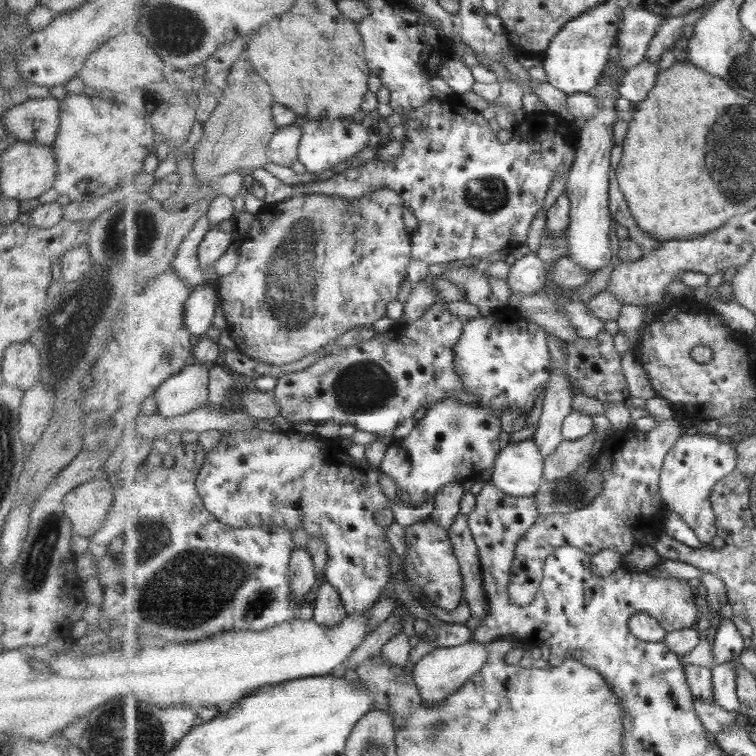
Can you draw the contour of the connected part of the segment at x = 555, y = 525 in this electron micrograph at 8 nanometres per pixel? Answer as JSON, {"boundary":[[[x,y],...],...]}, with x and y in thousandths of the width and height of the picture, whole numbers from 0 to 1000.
{"boundary":[[[894,553],[885,556],[874,556],[869,561],[866,569],[861,571],[819,571],[819,579],[811,579],[808,587],[808,603],[803,616],[808,619],[806,627],[798,628],[798,649],[795,649],[774,672],[767,672],[761,677],[737,679],[721,681],[710,687],[710,690],[692,708],[687,721],[684,721],[684,731],[681,731],[677,757],[675,757],[675,792],[687,802],[697,802],[708,791],[716,772],[720,747],[724,737],[737,725],[754,721],[769,726],[779,735],[800,728],[808,726],[816,729],[824,737],[832,734],[843,722],[843,718],[853,710],[872,709],[877,705],[877,693],[856,693],[858,685],[866,685],[869,677],[877,675],[877,660],[873,649],[873,635],[881,603],[896,589],[896,583],[901,581],[905,569],[896,558]]]}

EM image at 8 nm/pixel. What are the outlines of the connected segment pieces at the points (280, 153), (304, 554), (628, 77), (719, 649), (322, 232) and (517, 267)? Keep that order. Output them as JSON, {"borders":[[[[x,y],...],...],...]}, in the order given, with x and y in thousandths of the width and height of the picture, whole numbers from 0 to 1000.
{"borders":[[[[382,165],[368,168],[365,179],[358,187],[354,208],[357,214],[369,220],[388,220],[397,212],[397,188],[402,179],[399,167]]],[[[392,725],[384,743],[384,762],[389,794],[402,800],[403,786],[415,780],[421,770],[419,750],[406,725]]],[[[856,78],[845,87],[832,91],[817,114],[820,127],[832,132],[836,139],[856,132],[858,123],[868,114],[873,95],[870,85]]],[[[955,816],[948,824],[944,847],[946,880],[976,872],[991,853],[988,845],[980,841],[978,829],[970,825],[970,820]]],[[[515,249],[495,251],[478,262],[459,265],[451,259],[433,257],[393,258],[382,265],[349,271],[340,283],[339,291],[332,296],[329,310],[321,316],[320,335],[313,357],[308,362],[287,369],[291,382],[292,407],[302,423],[303,442],[310,450],[315,463],[339,479],[349,481],[385,481],[401,476],[409,468],[417,468],[429,462],[429,458],[440,456],[452,451],[458,440],[467,434],[491,431],[499,423],[512,419],[515,399],[528,394],[533,370],[540,368],[540,354],[545,348],[545,307],[538,306],[538,296],[533,294],[534,261]]],[[[700,333],[677,351],[672,374],[679,393],[702,392],[720,384],[725,373],[724,348],[710,333]]]]}

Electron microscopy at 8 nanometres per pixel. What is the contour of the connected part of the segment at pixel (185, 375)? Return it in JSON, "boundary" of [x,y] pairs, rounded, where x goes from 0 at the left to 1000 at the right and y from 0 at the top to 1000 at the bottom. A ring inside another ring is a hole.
{"boundary":[[[275,480],[247,483],[206,516],[198,540],[212,550],[228,553],[274,537],[278,533],[279,488]]]}

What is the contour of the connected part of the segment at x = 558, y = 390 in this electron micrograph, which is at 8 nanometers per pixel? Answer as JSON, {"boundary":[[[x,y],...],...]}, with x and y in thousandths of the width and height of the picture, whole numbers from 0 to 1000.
{"boundary":[[[730,488],[730,500],[720,525],[720,538],[705,581],[713,587],[716,601],[724,606],[746,585],[747,556],[759,545],[758,524],[751,489]]]}

